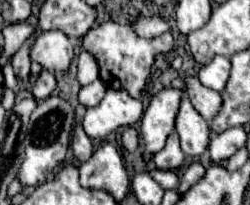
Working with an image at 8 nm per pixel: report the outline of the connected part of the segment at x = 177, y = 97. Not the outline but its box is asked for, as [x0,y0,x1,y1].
[142,87,182,153]

